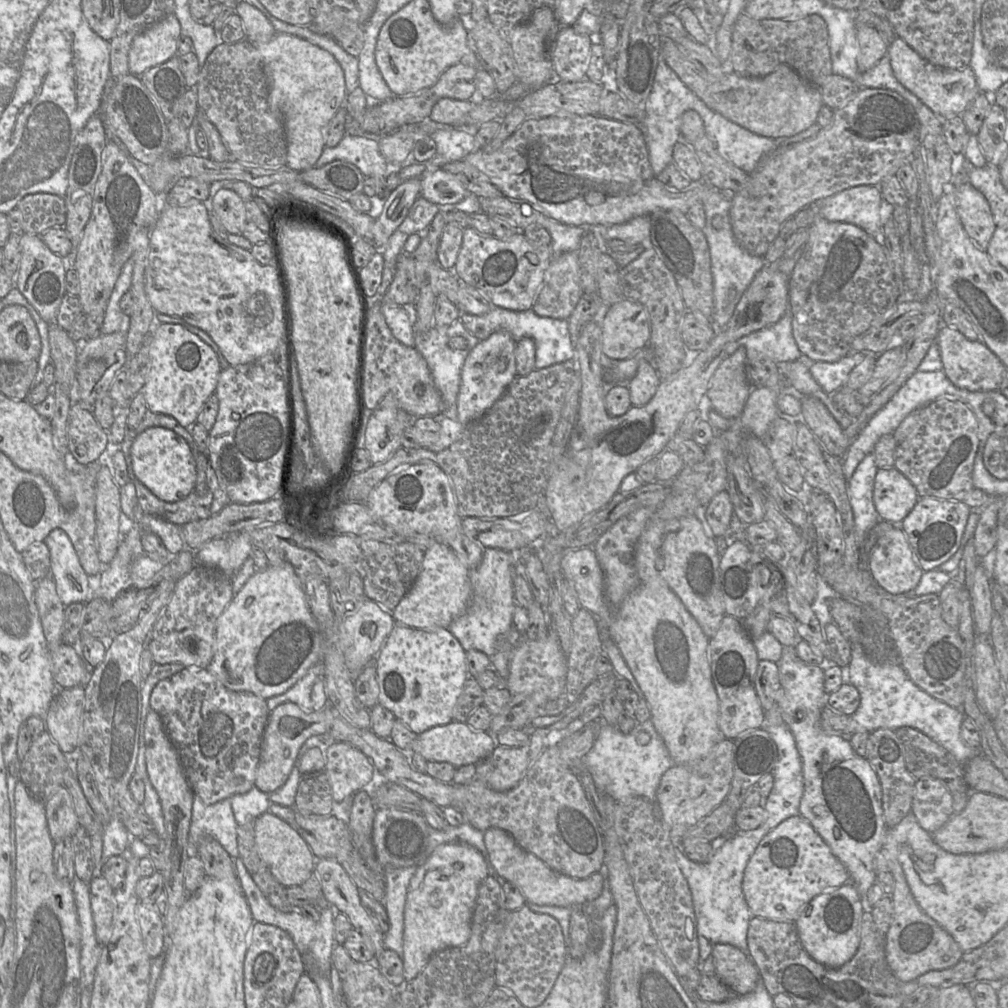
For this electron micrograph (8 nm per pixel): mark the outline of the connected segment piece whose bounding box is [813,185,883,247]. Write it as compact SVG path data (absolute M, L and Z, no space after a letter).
M862 185L820 199L813 206L826 220L853 224L883 247L882 202L878 186Z

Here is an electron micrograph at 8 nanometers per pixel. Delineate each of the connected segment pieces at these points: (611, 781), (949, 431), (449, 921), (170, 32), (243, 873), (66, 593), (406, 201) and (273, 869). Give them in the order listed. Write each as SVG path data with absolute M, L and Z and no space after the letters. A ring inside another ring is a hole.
M599 719L594 745L584 757L582 767L591 774L597 790L614 802L641 796L656 803L661 777L673 765L674 762L651 719L636 723L628 734L621 733L617 726L608 725ZM640 732L649 734L650 741L646 745L639 745L636 741Z
M939 398L918 409L918 421L896 447L894 467L911 481L920 497L964 501L974 488L972 472L978 447L978 420L971 408L959 400Z
M464 842L439 845L425 862L417 866L410 880L404 909L403 972L406 982L417 977L436 952L467 943L471 933L471 919L478 889L486 877L488 873L483 856L476 848Z
M174 13L147 27L132 41L129 54L129 73L141 76L151 67L178 55L180 24Z
M239 857L234 861L234 868L254 921L273 925L286 931L293 939L302 956L305 972L318 972L329 977L332 967L331 955L335 940L335 909L331 905L323 908L318 921L311 920L297 911L281 912L270 905Z
M62 529L52 530L45 538L50 554L50 575L64 606L88 601L88 575L83 570L75 549Z
M421 178L403 181L385 200L376 220L388 239L402 224L417 198L421 196Z
M270 812L259 816L254 823L257 851L273 877L285 887L301 886L314 872L317 860L308 844L287 822Z

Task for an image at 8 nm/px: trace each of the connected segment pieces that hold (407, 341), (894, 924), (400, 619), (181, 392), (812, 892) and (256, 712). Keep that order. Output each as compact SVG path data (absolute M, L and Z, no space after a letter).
M382 304L381 312L395 339L404 346L414 347L415 304Z
M889 828L880 849L894 878L894 890L891 894L893 918L885 933L885 955L887 964L894 975L903 982L909 982L926 972L953 967L959 962L964 952L953 937L917 904L898 861L898 849L898 842L892 829Z
M436 542L425 549L421 571L407 594L392 611L395 623L413 628L448 626L468 609L472 595L469 569L446 544Z
M155 324L148 336L150 369L141 393L147 410L174 418L190 429L207 399L215 394L220 365L213 350L197 335L178 324Z
M800 815L789 817L765 835L744 870L742 890L752 916L778 922L795 922L800 910L815 896L848 883L850 875L827 843Z
M186 667L155 685L150 695L150 709L160 716L193 793L204 804L215 804L236 794L247 793L255 786L262 737L270 715L266 700L249 692L227 689L206 668Z

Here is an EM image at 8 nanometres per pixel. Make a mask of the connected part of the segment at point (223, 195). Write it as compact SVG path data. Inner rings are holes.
M222 188L212 198L212 211L228 234L241 235L246 222L242 198L233 190Z

